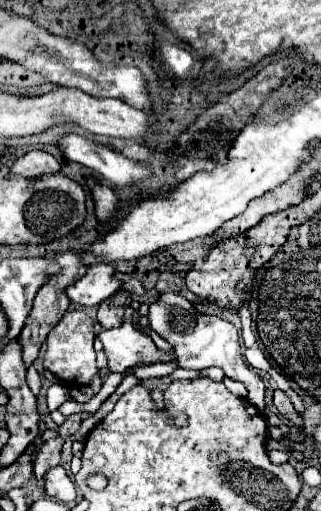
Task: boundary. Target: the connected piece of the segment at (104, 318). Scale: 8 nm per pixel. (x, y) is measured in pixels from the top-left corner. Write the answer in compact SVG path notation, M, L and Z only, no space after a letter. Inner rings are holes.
M118 290L112 298L100 302L100 306L98 306L98 322L100 322L100 326L106 326L106 328L122 326L124 312L126 312L126 306L130 302L132 302L132 294L124 292L124 290Z

